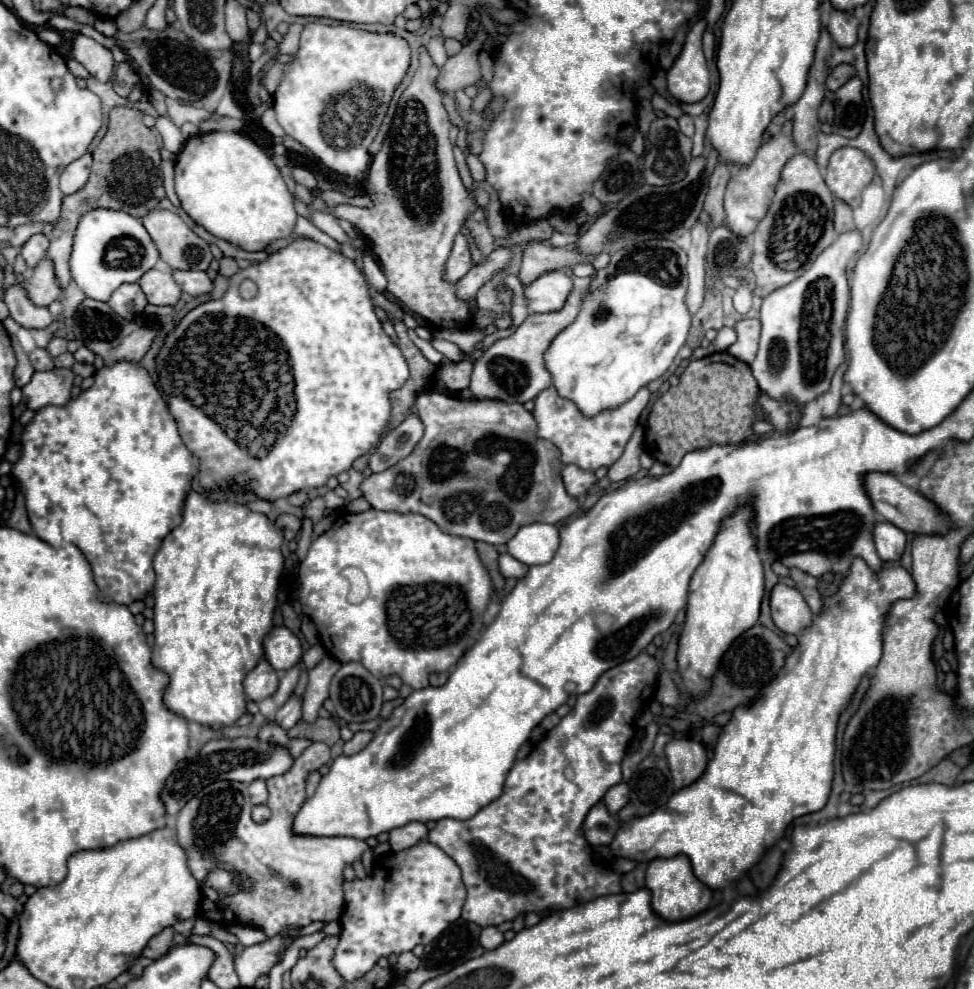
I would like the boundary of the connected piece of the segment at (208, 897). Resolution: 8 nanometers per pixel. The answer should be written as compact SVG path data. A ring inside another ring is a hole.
M313 742L295 760L291 772L279 778L277 816L257 824L251 818L253 804L247 796L247 784L217 780L195 794L175 816L179 844L187 850L189 870L203 882L211 868L237 868L253 878L251 892L237 892L231 898L219 898L213 888L203 886L201 914L217 924L241 922L261 928L267 936L277 936L285 928L301 928L311 922L333 922L343 910L343 866L353 864L369 848L363 840L341 836L301 836L293 832L293 820L307 800L305 784L311 772L317 772L331 760L329 746Z

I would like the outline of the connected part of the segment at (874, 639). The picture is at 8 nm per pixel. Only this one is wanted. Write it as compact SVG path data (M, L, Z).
M855 560L855 564L851 566L851 572L847 578L843 578L841 586L839 586L839 592L831 598L825 598L825 608L819 616L815 616L813 624L803 630L799 634L799 644L793 648L791 656L787 656L787 664L783 666L783 672L779 672L779 676L767 686L763 688L763 696L759 696L759 700L751 702L749 706L743 706L743 708L735 708L733 712L733 718L729 720L729 724L723 728L723 734L719 736L719 742L717 742L717 748L715 748L715 756L713 760L709 762L705 774L691 786L675 792L667 806L655 810L653 814L649 816L643 816L643 818L635 818L631 820L629 824L621 826L619 830L619 836L615 836L613 844L617 844L617 854L619 856L625 856L625 858L635 858L635 860L653 860L653 858L673 858L673 856L687 856L691 860L691 866L693 866L693 874L709 888L717 890L717 888L725 888L725 886L733 886L739 882L741 876L745 876L765 854L767 850L783 838L787 826L803 816L803 814L813 814L817 810L821 810L825 804L827 804L827 798L829 798L829 792L831 792L831 780L833 780L833 756L835 756L835 732L837 732L837 720L839 720L839 714L841 710L849 704L859 680L863 678L863 674L871 668L875 668L875 664L881 660L881 628L883 628L883 616L887 612L887 608L895 602L895 600L901 600L901 598L913 598L917 594L917 586L911 578L911 574L903 568L889 568L889 570L881 570L879 574L873 574L867 564L863 564L863 560Z

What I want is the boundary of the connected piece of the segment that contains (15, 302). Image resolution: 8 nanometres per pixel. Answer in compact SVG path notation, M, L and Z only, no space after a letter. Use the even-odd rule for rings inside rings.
M17 276L17 282L5 290L3 302L7 304L11 318L23 328L47 328L53 322L49 310L43 306L35 306L29 300L27 290L23 288L23 282L25 278Z

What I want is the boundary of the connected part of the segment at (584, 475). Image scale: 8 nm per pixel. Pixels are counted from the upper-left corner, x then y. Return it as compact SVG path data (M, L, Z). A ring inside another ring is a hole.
M569 464L569 466L563 468L561 478L563 478L563 484L565 484L567 494L573 496L573 498L587 494L587 490L597 482L591 472L583 472L581 468L577 468L573 464Z

